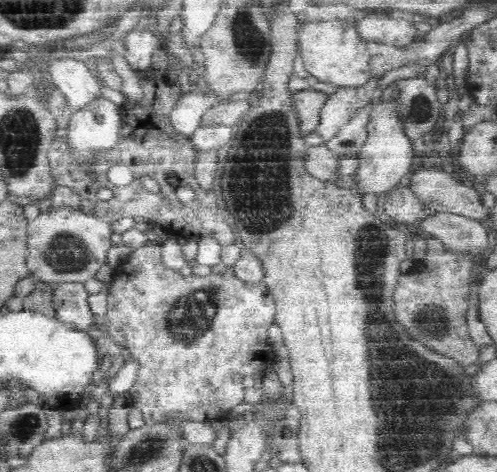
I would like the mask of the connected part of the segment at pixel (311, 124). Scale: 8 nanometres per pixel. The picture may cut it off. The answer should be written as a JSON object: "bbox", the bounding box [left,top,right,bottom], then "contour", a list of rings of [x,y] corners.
{"bbox":[293,87,329,135],"contour":[[[311,87],[298,89],[293,97],[293,104],[302,122],[302,133],[308,135],[315,132],[320,125],[321,111],[329,95],[323,91],[316,91]]]}

